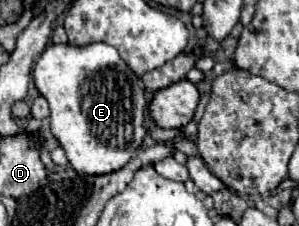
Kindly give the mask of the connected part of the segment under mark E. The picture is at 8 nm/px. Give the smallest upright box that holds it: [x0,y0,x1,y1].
[32,42,148,176]

